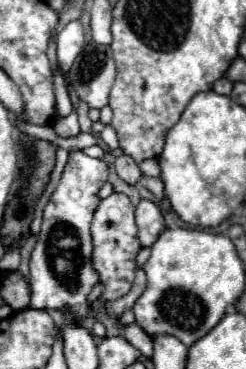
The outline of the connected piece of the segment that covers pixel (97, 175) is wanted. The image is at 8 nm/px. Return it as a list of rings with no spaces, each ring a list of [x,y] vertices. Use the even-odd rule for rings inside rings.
[[[82,151],[70,153],[66,169],[62,173],[60,185],[52,193],[50,201],[42,213],[42,231],[38,233],[38,243],[30,257],[30,289],[34,309],[66,309],[70,315],[80,319],[88,311],[88,293],[96,285],[96,271],[92,269],[92,239],[90,221],[100,203],[98,191],[108,179],[108,167],[102,159],[92,159]],[[64,257],[74,263],[74,271],[68,283],[54,271],[54,259]]]

